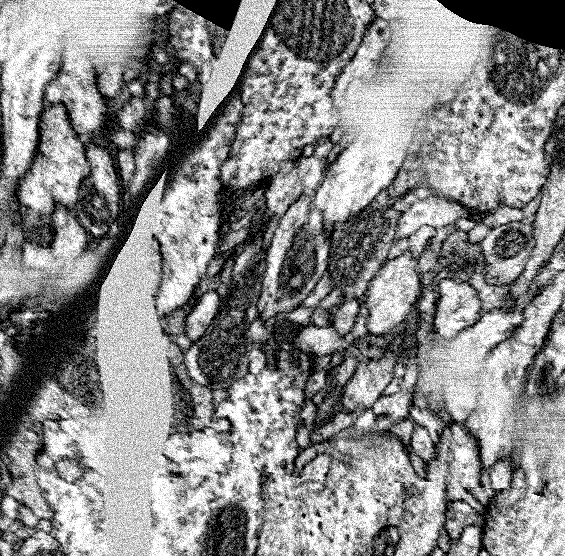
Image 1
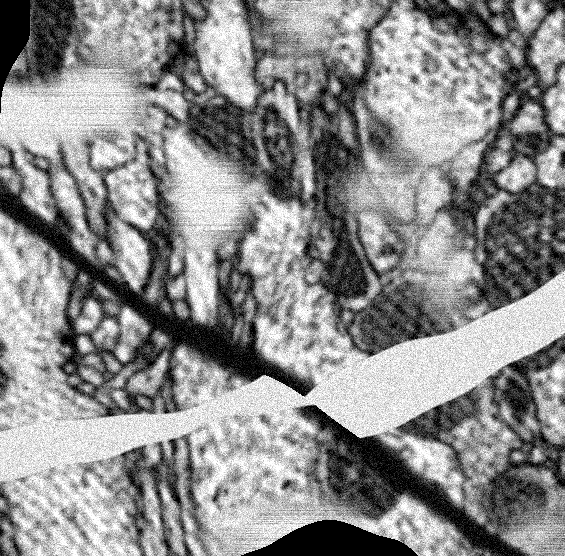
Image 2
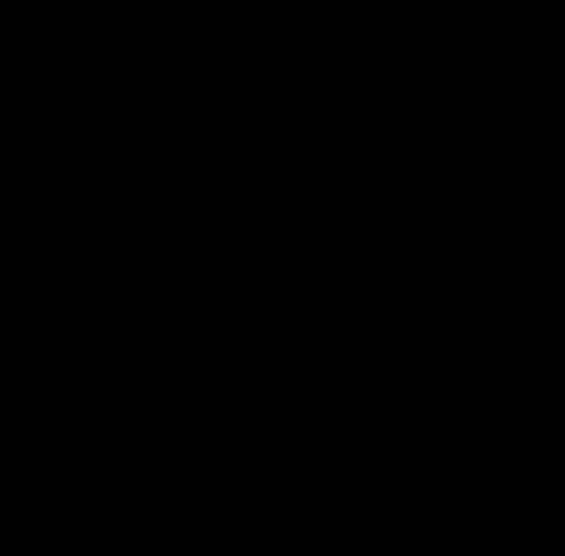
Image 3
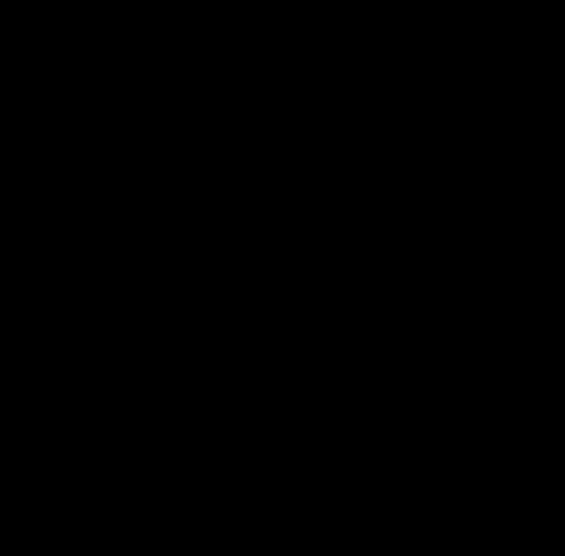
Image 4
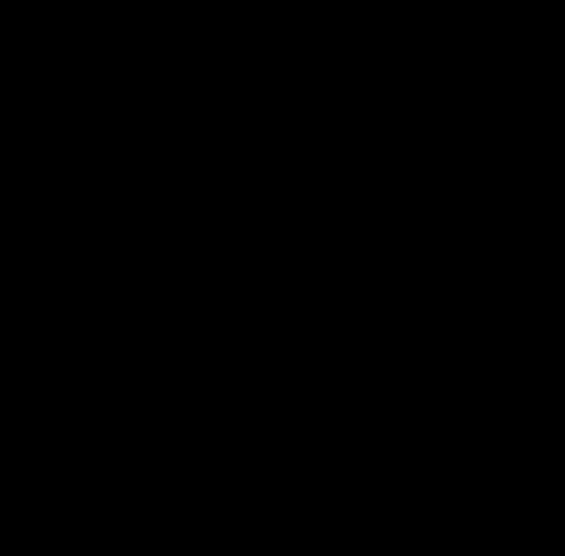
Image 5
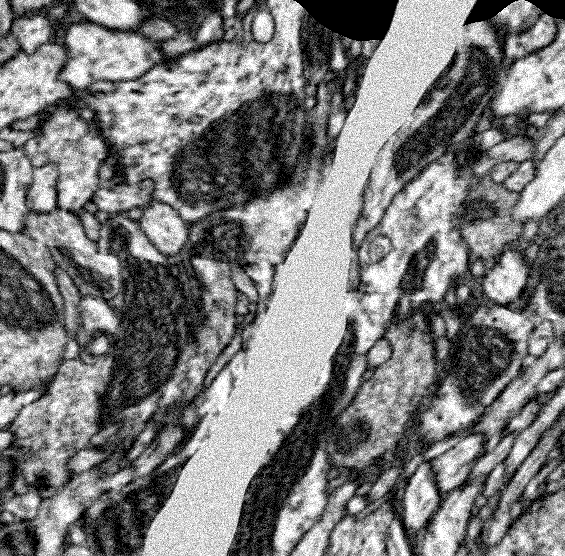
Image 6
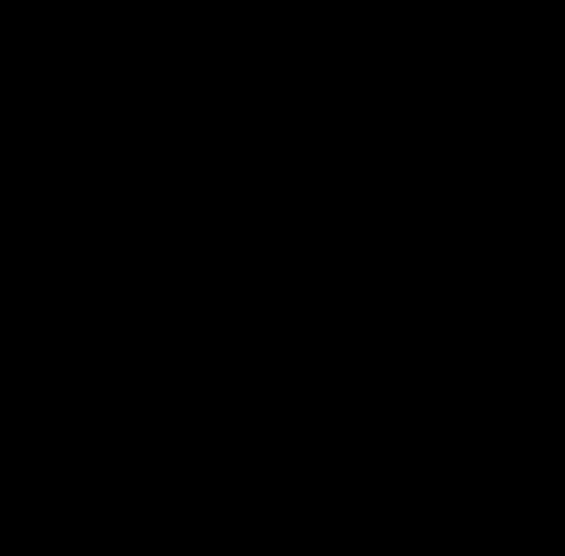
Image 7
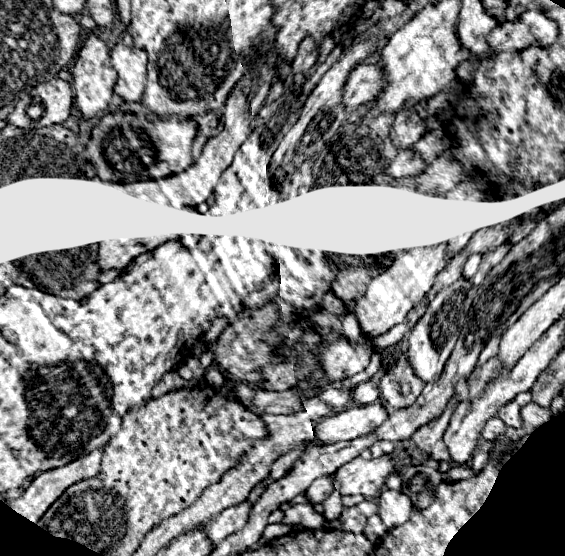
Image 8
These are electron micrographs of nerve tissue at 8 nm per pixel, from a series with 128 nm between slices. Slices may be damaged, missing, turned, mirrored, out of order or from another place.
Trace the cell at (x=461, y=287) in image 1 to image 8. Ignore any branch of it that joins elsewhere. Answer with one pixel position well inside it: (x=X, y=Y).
(x=400, y=387)

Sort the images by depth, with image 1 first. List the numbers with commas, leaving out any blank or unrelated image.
1, 2, 8, 6

